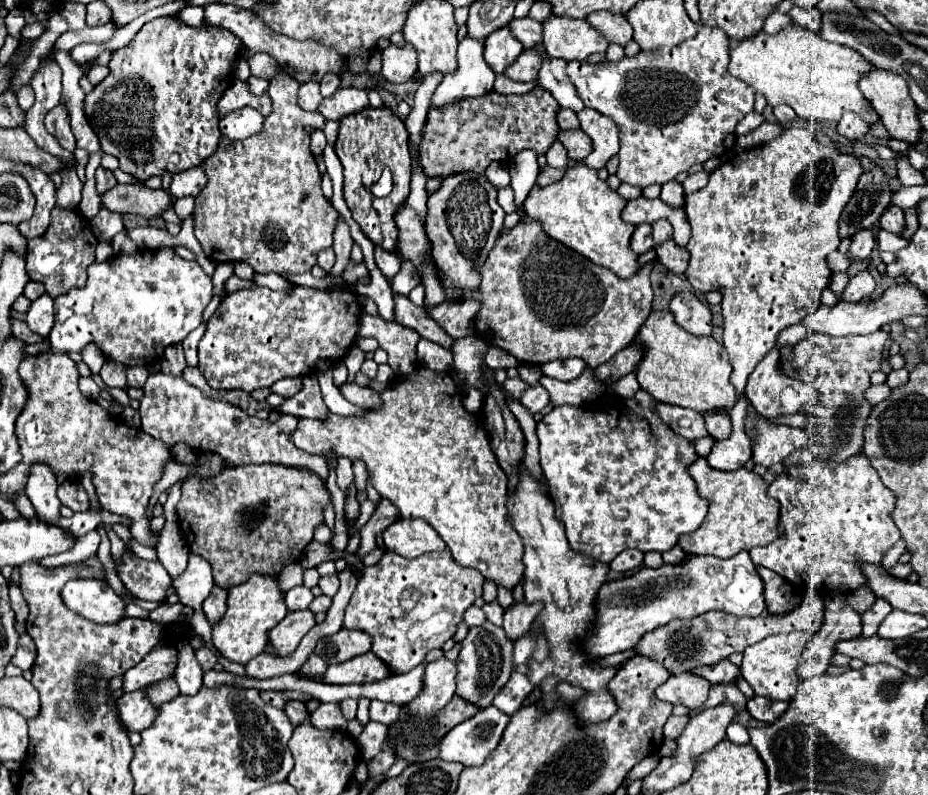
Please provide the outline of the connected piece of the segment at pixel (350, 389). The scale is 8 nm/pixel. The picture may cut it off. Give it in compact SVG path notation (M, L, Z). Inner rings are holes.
M343 382L339 386L339 390L341 390L343 398L347 398L351 404L355 404L359 408L375 408L381 402L379 392L375 392L371 388L363 388L363 386L355 384L355 382Z

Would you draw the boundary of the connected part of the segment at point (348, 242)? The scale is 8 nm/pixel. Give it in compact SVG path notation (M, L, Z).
M339 216L337 220L337 228L335 228L335 238L333 238L333 252L337 256L337 262L331 270L331 274L335 276L341 276L351 260L351 248L353 248L353 238L349 234L349 226L343 222L343 218Z

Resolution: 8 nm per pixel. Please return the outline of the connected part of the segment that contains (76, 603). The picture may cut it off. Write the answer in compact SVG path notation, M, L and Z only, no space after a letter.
M95 578L69 580L61 592L61 600L69 610L99 624L121 620L125 610L125 602L115 590L105 580Z

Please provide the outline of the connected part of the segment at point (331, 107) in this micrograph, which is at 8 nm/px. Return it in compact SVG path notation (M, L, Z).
M339 88L331 98L325 98L319 104L319 112L327 120L335 122L341 122L345 116L363 112L365 108L369 108L369 96L359 88Z

